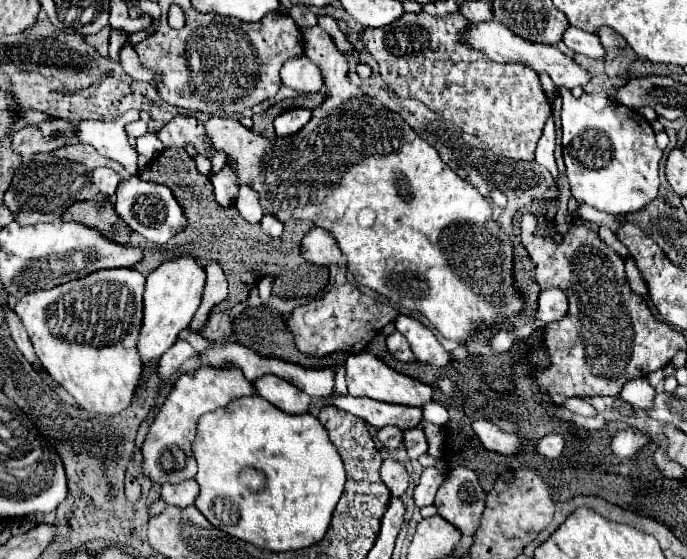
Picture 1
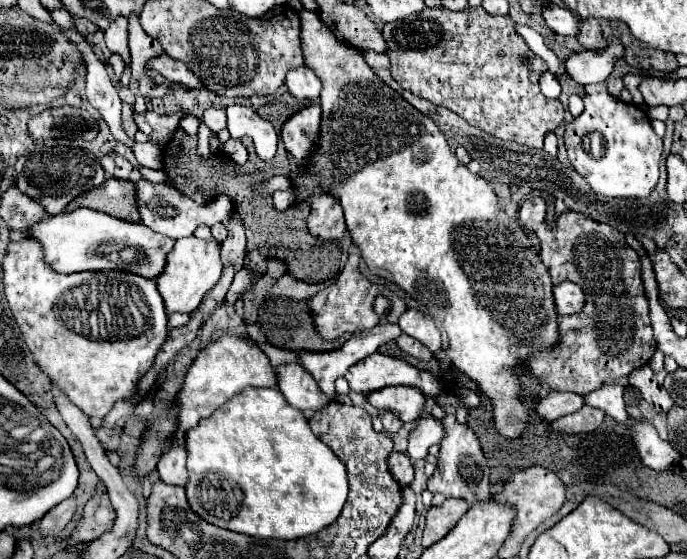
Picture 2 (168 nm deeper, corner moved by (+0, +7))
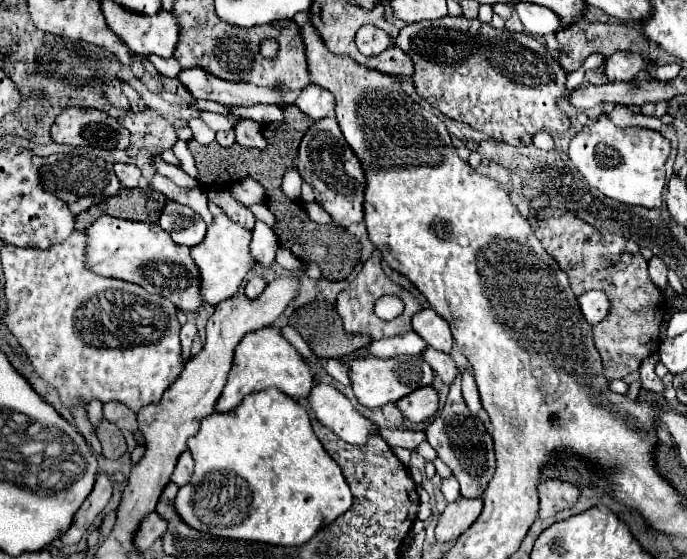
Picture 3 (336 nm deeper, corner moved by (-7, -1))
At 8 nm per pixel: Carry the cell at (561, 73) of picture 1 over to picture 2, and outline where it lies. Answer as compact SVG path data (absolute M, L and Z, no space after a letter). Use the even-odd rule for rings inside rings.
M611 37L609 45L603 49L573 53L567 59L565 69L579 85L603 83L613 73L615 63L623 59L623 49L625 49L623 43L617 37Z

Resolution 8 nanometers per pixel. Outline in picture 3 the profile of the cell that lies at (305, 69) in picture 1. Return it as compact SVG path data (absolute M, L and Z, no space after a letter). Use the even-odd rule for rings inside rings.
M310 83L304 87L296 99L296 107L306 113L312 119L324 119L334 115L334 95L326 89L320 89L318 85Z

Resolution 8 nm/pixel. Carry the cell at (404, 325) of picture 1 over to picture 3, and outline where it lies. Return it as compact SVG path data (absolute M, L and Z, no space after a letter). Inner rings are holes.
M424 309L412 317L412 329L434 349L448 353L452 349L452 333L448 323L432 309Z

